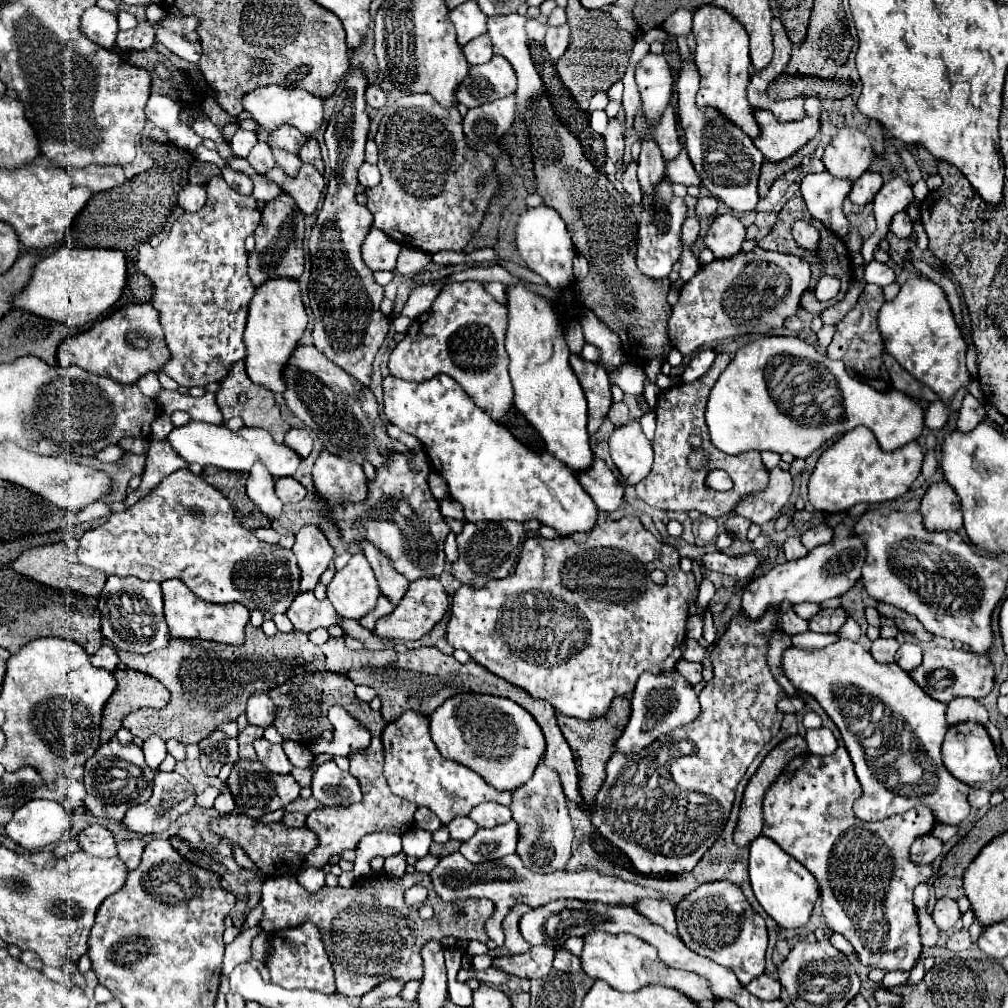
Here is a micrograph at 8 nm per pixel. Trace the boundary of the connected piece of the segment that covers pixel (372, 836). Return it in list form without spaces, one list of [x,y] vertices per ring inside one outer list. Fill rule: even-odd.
[[[369,833],[359,841],[355,853],[353,875],[361,879],[369,875],[369,861],[373,857],[391,857],[401,853],[401,837],[395,833]]]

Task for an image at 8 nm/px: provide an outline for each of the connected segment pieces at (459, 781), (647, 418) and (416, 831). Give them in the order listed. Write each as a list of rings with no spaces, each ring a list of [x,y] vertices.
[[[405,711],[397,721],[387,723],[381,741],[385,747],[385,777],[391,791],[419,807],[429,807],[441,823],[449,823],[459,815],[465,817],[475,805],[485,801],[507,805],[513,801],[511,793],[495,791],[465,765],[443,759],[431,739],[429,719],[421,711]]]
[[[649,411],[649,413],[645,413],[641,419],[639,419],[639,423],[641,423],[641,427],[643,427],[643,431],[645,431],[645,435],[649,437],[649,439],[653,439],[653,433],[655,433],[656,429],[656,414],[654,411]]]
[[[413,827],[409,829],[409,833],[403,835],[403,851],[407,855],[415,855],[415,857],[425,857],[429,851],[429,845],[433,843],[433,837],[429,831]]]

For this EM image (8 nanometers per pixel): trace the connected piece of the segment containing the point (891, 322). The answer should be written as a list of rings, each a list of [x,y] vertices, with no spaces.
[[[913,277],[901,285],[899,295],[883,303],[879,311],[879,331],[885,341],[885,349],[907,369],[915,379],[933,389],[945,405],[951,405],[961,387],[967,387],[971,395],[983,399],[977,377],[971,377],[965,367],[965,341],[953,319],[951,303],[945,291],[931,279]]]

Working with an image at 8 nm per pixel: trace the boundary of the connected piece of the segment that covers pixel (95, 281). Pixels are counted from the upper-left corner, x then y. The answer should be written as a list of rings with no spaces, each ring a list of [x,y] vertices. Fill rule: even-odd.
[[[59,247],[51,255],[41,257],[27,281],[25,289],[13,299],[15,309],[61,321],[69,327],[83,327],[103,315],[123,293],[127,277],[125,255],[115,249],[81,249]]]

